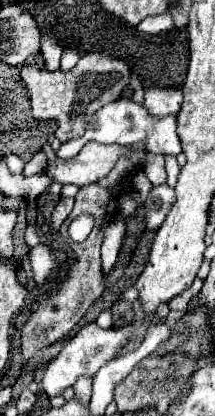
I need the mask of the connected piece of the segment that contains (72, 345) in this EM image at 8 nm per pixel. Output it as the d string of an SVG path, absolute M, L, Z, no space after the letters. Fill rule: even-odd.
M89 323L75 337L71 337L67 341L67 345L61 349L61 353L47 365L45 375L43 375L43 391L49 397L61 395L65 387L71 387L77 381L77 377L81 377L81 375L93 377L105 361L113 359L126 342L133 339L130 324L125 325L125 327L119 327L119 329L101 329L97 323Z

